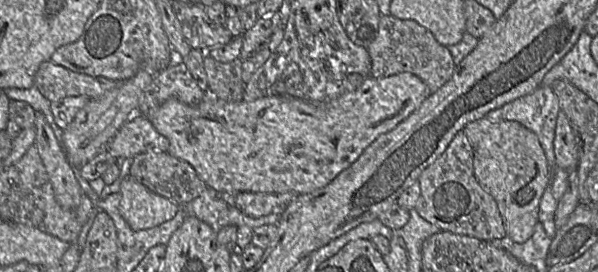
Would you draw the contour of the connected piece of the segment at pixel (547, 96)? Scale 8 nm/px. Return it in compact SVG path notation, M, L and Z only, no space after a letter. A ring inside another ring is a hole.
M540 85L533 92L490 111L485 117L492 122L516 121L534 132L544 150L551 180L556 171L554 138L560 111L559 100L553 88Z

